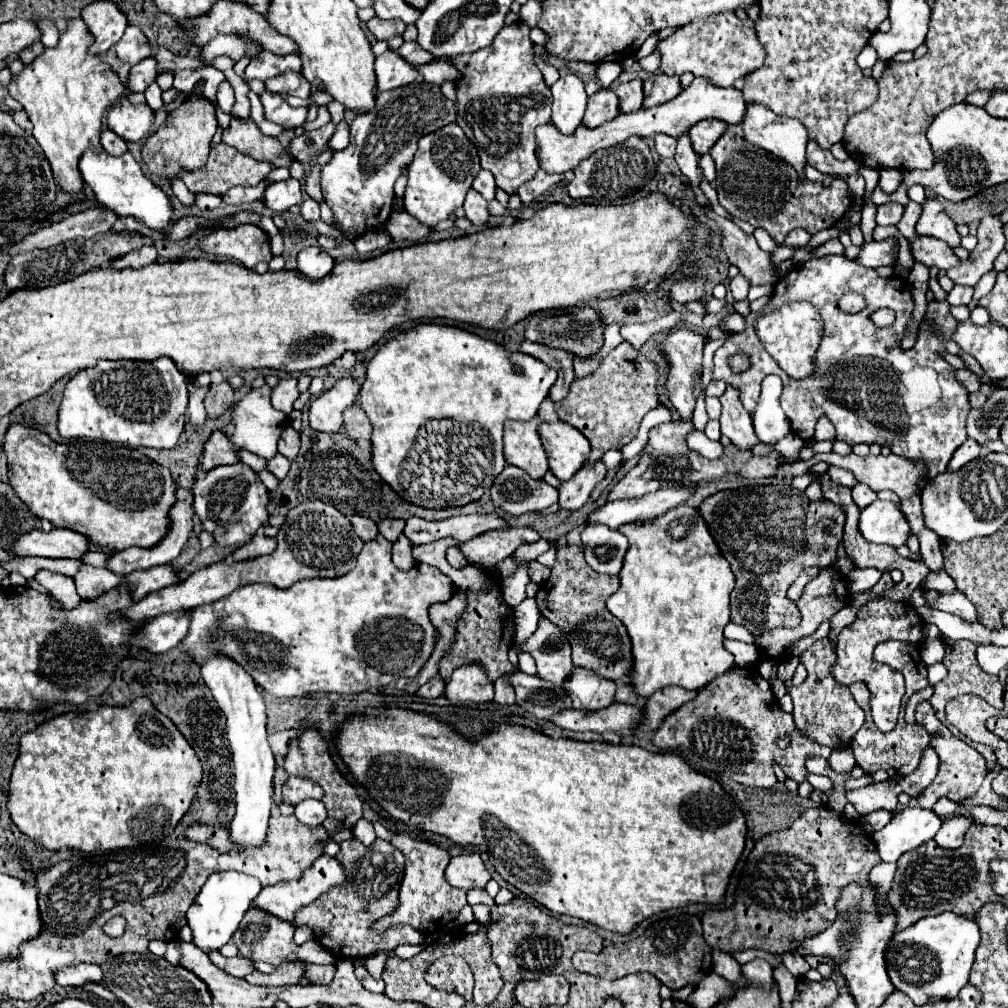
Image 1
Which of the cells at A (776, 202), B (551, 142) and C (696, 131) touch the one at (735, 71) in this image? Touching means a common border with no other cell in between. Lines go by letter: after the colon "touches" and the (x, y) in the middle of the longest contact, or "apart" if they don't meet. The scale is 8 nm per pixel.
A: apart
B: touches (713, 82)
C: apart

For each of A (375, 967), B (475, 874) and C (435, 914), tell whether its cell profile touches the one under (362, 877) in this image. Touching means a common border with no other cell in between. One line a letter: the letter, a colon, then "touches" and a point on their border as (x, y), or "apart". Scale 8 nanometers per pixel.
A: touches (372, 953)
B: apart
C: touches (397, 902)

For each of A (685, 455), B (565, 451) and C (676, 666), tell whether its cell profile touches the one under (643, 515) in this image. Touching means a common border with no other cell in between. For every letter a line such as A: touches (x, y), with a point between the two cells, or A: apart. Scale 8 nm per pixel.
A: touches (652, 492)
B: apart
C: touches (652, 519)

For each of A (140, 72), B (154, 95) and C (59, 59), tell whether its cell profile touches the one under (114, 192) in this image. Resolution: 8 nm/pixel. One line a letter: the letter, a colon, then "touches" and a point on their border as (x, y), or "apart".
A: apart
B: apart
C: touches (79, 162)

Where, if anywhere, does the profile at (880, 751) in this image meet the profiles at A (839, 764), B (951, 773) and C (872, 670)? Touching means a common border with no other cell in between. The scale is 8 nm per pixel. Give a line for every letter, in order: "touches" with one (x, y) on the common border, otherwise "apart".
A: touches (853, 754)
B: touches (927, 731)
C: touches (870, 709)

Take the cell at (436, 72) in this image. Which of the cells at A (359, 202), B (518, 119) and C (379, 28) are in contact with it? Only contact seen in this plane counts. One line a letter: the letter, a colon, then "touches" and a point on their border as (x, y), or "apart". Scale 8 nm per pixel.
A: touches (432, 83)
B: touches (458, 68)
C: apart

